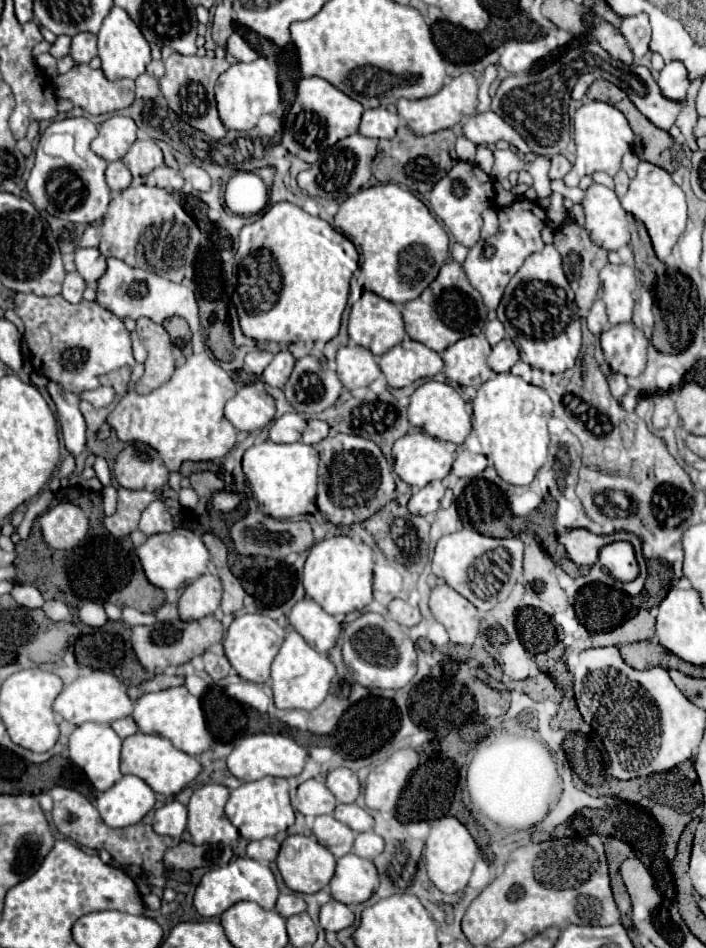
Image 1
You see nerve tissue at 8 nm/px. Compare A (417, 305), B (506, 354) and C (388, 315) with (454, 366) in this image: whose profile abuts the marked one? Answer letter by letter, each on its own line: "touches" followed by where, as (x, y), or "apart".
A: touches (456, 341)
B: touches (487, 360)
C: apart

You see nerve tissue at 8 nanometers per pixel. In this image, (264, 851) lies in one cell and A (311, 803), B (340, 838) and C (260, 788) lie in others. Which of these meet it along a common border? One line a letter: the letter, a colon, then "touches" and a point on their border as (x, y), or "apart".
A: apart
B: apart
C: touches (261, 838)

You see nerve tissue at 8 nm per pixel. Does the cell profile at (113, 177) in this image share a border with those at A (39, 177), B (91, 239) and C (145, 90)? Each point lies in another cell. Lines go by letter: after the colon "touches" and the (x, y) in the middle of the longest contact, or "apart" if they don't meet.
A: touches (105, 179)
B: apart
C: apart

